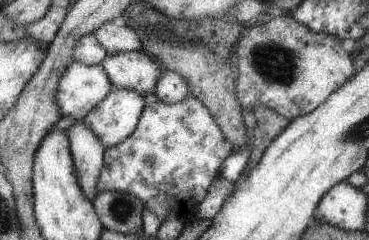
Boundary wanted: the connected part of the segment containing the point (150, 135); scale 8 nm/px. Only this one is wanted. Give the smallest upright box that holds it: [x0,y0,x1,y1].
[98,97,234,223]

